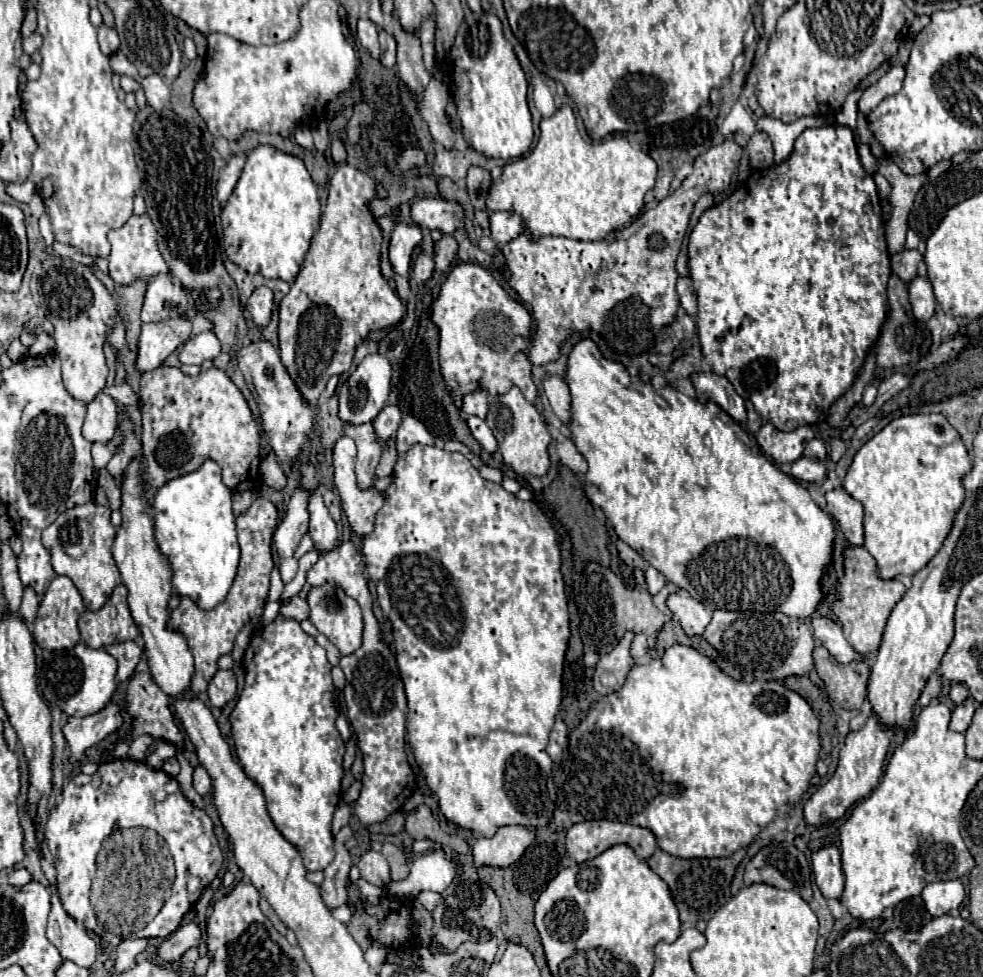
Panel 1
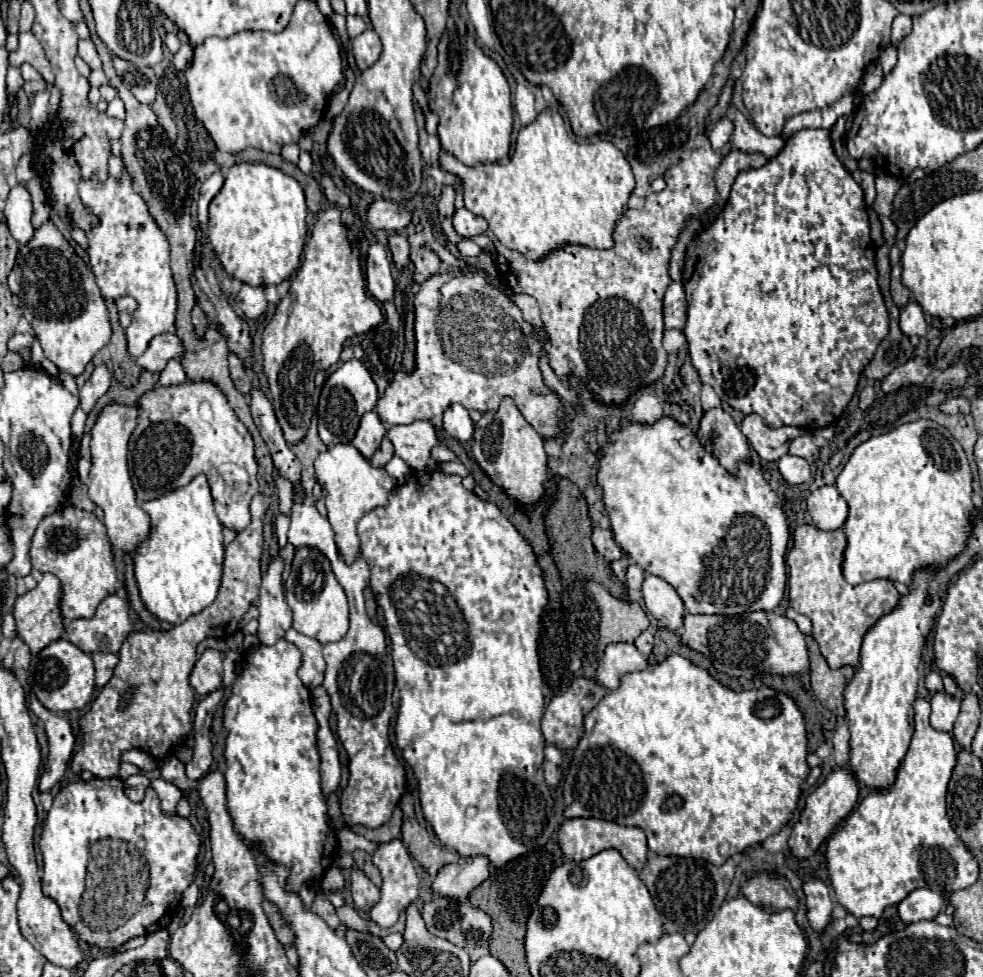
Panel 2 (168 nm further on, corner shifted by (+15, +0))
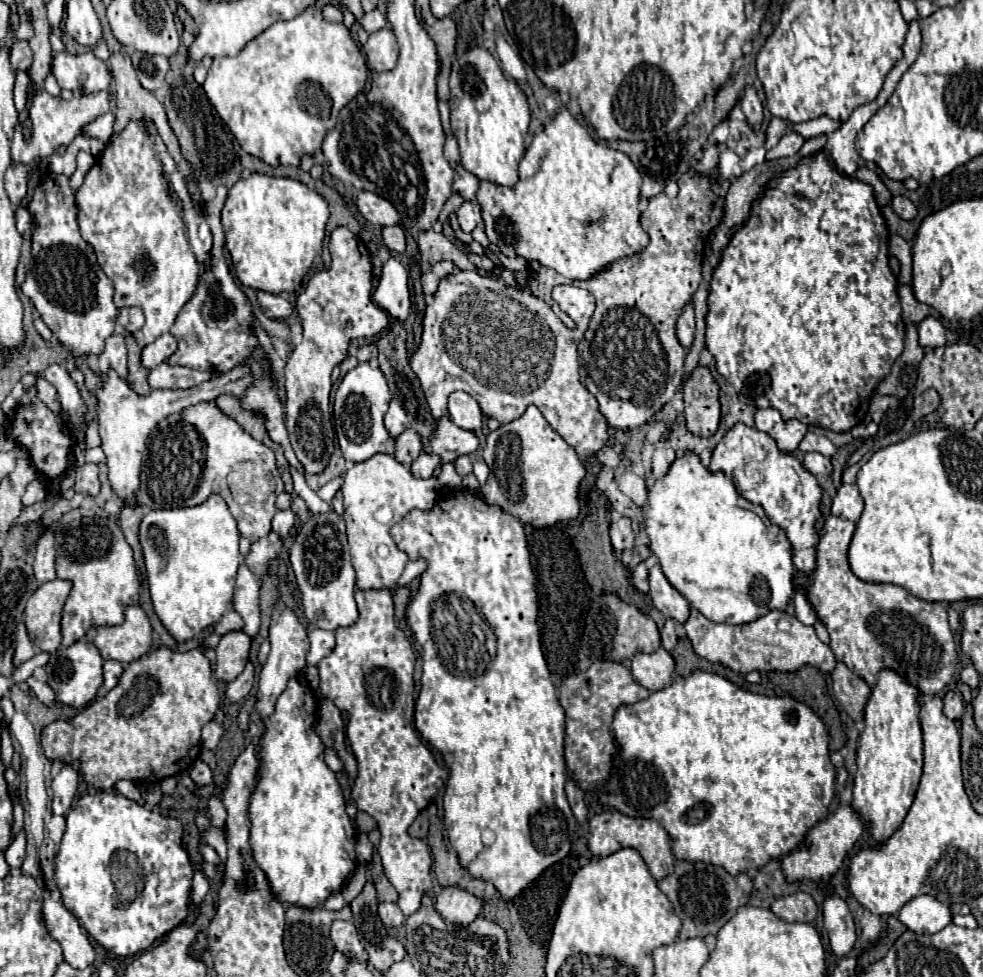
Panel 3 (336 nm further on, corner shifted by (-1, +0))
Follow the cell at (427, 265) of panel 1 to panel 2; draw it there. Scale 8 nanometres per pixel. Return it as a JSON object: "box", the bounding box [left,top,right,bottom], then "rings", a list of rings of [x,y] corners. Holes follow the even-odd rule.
{"box":[388,234,410,270],"rings":[[[394,234],[394,236],[388,238],[388,246],[390,246],[390,252],[392,252],[394,266],[398,270],[406,268],[410,264],[410,244],[408,244],[408,238],[404,234]]]}

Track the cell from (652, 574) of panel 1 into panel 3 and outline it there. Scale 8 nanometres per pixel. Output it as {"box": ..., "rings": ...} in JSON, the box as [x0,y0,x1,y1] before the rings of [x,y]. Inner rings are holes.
{"box":[632,564,648,594],"rings":[[[638,564],[638,566],[632,570],[632,582],[634,582],[634,586],[636,586],[640,592],[648,594],[648,568],[646,568],[644,564]]]}

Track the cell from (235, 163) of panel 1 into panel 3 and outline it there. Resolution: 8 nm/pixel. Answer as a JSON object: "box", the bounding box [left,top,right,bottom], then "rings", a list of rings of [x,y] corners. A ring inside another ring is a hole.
{"box":[168,186,254,370],"rings":[[[218,186],[218,194],[212,202],[204,204],[204,214],[212,230],[212,250],[208,268],[200,274],[196,282],[196,292],[180,310],[170,334],[178,340],[176,352],[168,358],[170,366],[186,366],[192,370],[232,370],[244,358],[254,352],[254,310],[246,294],[234,284],[222,248],[224,248],[224,230],[220,224],[220,210],[226,202],[226,186]]]}

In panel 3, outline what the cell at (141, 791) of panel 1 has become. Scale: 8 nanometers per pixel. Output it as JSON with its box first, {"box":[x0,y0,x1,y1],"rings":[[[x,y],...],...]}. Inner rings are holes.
{"box":[54,792,194,956],"rings":[[[98,792],[92,796],[84,796],[66,814],[66,832],[64,832],[60,850],[56,854],[56,868],[54,868],[56,886],[62,894],[64,906],[80,920],[80,924],[88,930],[88,934],[108,952],[114,952],[118,956],[140,954],[148,950],[158,938],[162,938],[172,928],[182,924],[182,920],[188,914],[192,876],[194,876],[194,864],[186,848],[182,846],[180,820],[164,818],[162,814],[148,810],[138,802],[132,802],[126,796],[114,794],[114,792]],[[120,848],[126,848],[128,852],[136,854],[144,868],[142,892],[134,900],[122,902],[122,906],[118,904],[118,898],[114,898],[116,886],[112,884],[110,870],[108,870],[112,854]]]}

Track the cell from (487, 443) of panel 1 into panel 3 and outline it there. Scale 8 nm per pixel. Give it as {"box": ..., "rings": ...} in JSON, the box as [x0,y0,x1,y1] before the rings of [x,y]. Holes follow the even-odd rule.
{"box":[448,392,482,432],"rings":[[[452,392],[448,396],[448,412],[450,412],[450,420],[464,428],[464,430],[472,430],[472,432],[480,432],[482,426],[482,412],[478,402],[466,394],[466,392]]]}

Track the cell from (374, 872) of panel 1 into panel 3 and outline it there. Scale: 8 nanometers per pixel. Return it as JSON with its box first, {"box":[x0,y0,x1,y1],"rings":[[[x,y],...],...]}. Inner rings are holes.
{"box":[378,902,406,930],"rings":[[[386,902],[378,904],[378,916],[384,922],[384,926],[396,928],[396,930],[400,930],[404,926],[404,920],[406,920],[406,916],[398,908],[398,904],[392,904],[392,902],[390,904],[386,904]]]}

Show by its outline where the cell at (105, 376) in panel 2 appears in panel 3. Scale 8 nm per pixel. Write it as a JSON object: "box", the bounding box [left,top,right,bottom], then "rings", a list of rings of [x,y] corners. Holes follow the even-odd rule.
{"box":[87,334,128,378],"rings":[[[112,334],[106,340],[104,350],[98,355],[89,355],[87,361],[94,368],[100,370],[104,374],[104,370],[114,368],[120,378],[128,376],[128,368],[126,368],[126,334]]]}

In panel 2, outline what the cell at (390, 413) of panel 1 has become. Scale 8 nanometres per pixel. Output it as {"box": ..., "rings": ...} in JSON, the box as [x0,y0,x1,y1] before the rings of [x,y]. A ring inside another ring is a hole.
{"box":[376,274,564,436],"rings":[[[438,274],[428,278],[422,284],[422,290],[414,296],[416,308],[416,370],[412,374],[398,372],[380,396],[376,404],[376,412],[384,424],[412,424],[414,420],[430,420],[434,416],[442,416],[442,412],[458,402],[466,410],[488,412],[496,410],[504,396],[510,396],[522,416],[534,426],[540,436],[556,436],[558,420],[564,416],[564,408],[552,390],[546,388],[542,374],[538,370],[538,354],[540,342],[534,328],[522,318],[520,308],[498,288],[488,284],[480,274],[466,274],[452,288],[452,296],[444,296],[444,286],[454,280],[456,274]]]}

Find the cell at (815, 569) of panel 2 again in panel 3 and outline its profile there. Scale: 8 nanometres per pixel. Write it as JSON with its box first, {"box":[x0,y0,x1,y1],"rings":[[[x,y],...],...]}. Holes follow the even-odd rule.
{"box":[806,516,958,696],"rings":[[[838,516],[824,522],[816,546],[816,570],[806,592],[808,602],[830,634],[836,660],[866,680],[870,688],[878,682],[878,672],[890,668],[904,676],[920,696],[938,694],[954,680],[958,664],[956,640],[944,604],[914,598],[902,586],[870,584],[856,578],[848,564],[848,544],[854,528],[852,522]]]}

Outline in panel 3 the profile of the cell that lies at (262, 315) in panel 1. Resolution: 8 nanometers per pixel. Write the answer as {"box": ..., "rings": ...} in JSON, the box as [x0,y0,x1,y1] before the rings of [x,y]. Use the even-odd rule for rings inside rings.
{"box":[258,292,292,320],"rings":[[[258,292],[258,304],[260,304],[260,310],[262,310],[268,318],[282,320],[282,318],[288,318],[288,316],[292,314],[290,302],[284,300],[282,296],[276,296],[276,294]]]}

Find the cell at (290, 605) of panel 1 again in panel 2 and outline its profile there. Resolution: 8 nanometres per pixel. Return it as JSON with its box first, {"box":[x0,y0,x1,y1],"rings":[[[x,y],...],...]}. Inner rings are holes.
{"box":[258,556,292,644],"rings":[[[272,556],[268,570],[262,574],[260,598],[258,598],[258,638],[262,644],[276,644],[286,630],[292,626],[292,610],[286,604],[282,592],[282,572],[284,572],[284,558]]]}

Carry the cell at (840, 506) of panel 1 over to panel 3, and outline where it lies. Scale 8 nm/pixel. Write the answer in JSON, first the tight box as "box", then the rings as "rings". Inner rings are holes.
{"box":[832,484,864,522],"rings":[[[842,484],[832,502],[832,514],[850,522],[858,522],[862,510],[864,510],[864,502],[860,498],[858,488],[854,484]]]}

